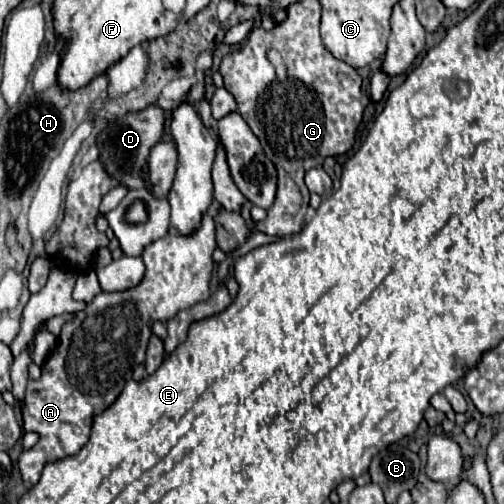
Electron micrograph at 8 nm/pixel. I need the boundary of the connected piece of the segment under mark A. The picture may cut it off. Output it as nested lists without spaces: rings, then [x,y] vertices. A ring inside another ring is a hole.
[[[205,214],[199,228],[187,236],[171,228],[165,238],[151,242],[143,250],[141,260],[145,262],[145,276],[135,288],[129,288],[123,292],[99,292],[91,302],[87,302],[87,308],[75,312],[75,318],[63,324],[61,334],[57,338],[57,348],[41,366],[41,378],[29,380],[27,384],[23,422],[25,422],[27,432],[33,430],[39,434],[39,442],[31,450],[23,450],[19,456],[19,470],[21,470],[23,482],[37,484],[45,462],[51,462],[53,458],[65,458],[65,456],[77,454],[89,440],[93,416],[101,414],[107,406],[115,402],[117,394],[123,390],[127,380],[135,378],[135,382],[139,382],[141,378],[147,376],[143,364],[145,364],[145,350],[147,350],[149,336],[151,336],[151,324],[157,320],[167,322],[179,310],[185,310],[211,296],[209,292],[211,270],[213,270],[211,254],[215,246],[217,244],[215,244],[213,218],[209,214]]]

